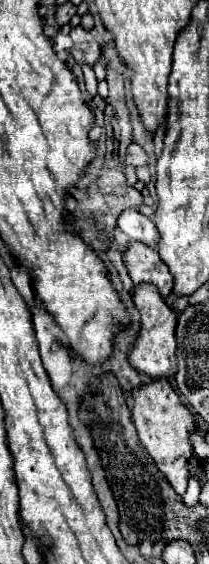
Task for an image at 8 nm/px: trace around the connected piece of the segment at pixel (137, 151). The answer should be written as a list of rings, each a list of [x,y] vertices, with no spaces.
[[[131,144],[129,152],[127,152],[127,158],[125,158],[125,164],[129,164],[129,166],[147,166],[147,162],[149,162],[149,154],[139,144]]]

